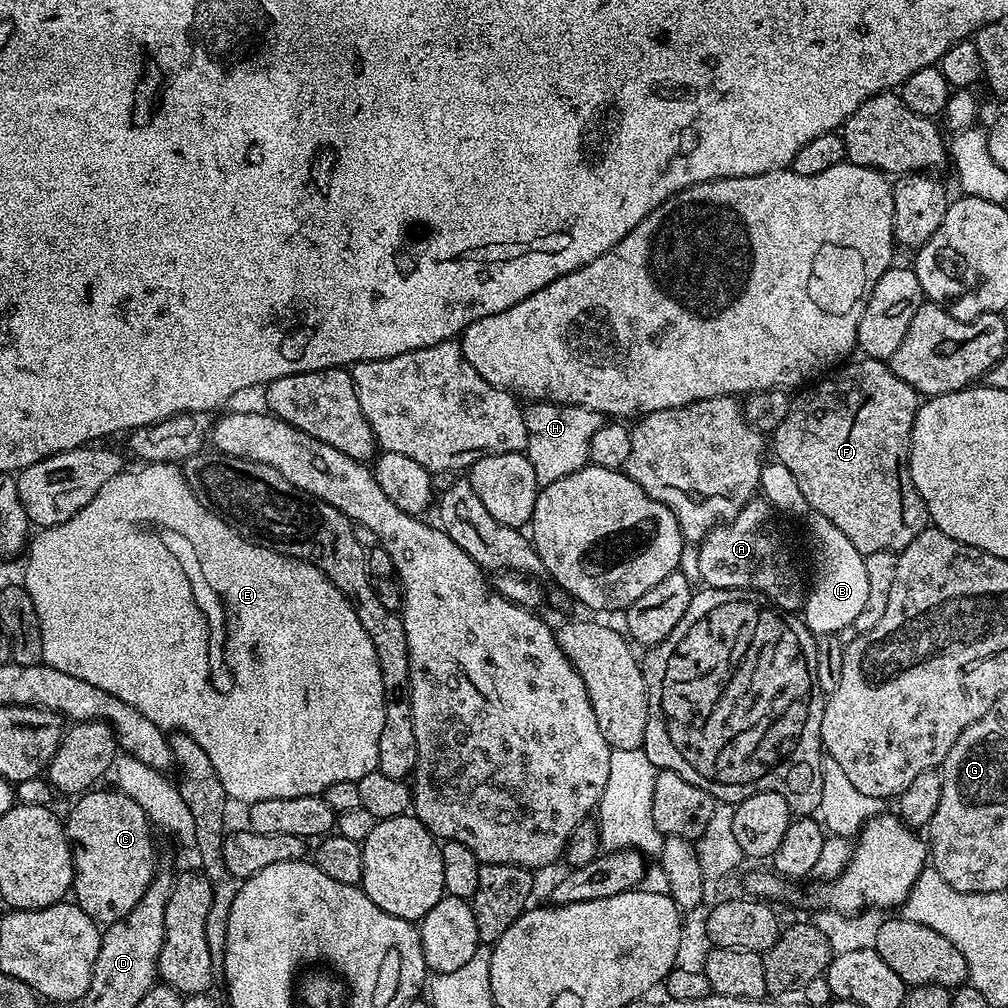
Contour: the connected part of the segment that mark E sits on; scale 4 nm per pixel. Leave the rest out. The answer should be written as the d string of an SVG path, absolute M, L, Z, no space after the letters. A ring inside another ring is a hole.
M144 464L136 467L140 468L134 469L133 472L125 470L114 474L114 478L110 478L110 482L105 482L102 485L102 490L98 490L98 494L94 494L94 498L90 498L90 502L86 502L86 506L82 506L82 510L78 510L78 514L74 514L74 518L70 518L53 528L39 529L27 549L28 565L24 568L22 586L30 594L30 598L34 602L34 610L38 614L38 622L42 630L43 663L49 664L54 670L62 670L62 674L71 674L73 678L82 678L82 682L90 682L90 686L98 686L101 690L106 690L106 694L114 694L114 698L122 698L122 702L134 706L134 710L140 710L142 714L150 718L151 722L156 723L160 729L185 732L190 738L194 738L194 741L198 742L198 745L202 746L203 750L208 754L222 786L225 788L227 795L232 798L234 796L248 796L247 798L283 796L284 798L294 798L296 796L296 776L304 776L304 796L312 796L312 784L325 784L328 787L328 776L344 776L346 781L357 782L364 777L365 772L377 771L378 738L382 738L384 706L386 703L384 687L382 686L382 674L378 666L378 654L374 654L374 642L360 640L362 622L352 624L352 611L347 598L343 596L340 600L336 600L336 595L340 592L337 589L334 589L333 592L328 592L328 587L332 584L329 580L324 584L320 584L320 580L324 576L321 572L316 576L312 576L312 571L316 568L313 564L306 565L306 570L304 570L302 576L300 576L300 568L288 568L288 566L286 566L286 576L264 576L264 560L272 560L272 549L263 546L253 546L249 540L239 539L232 527L222 518L214 515L206 505L198 502L198 498L193 494L186 482L183 471L177 465Z

